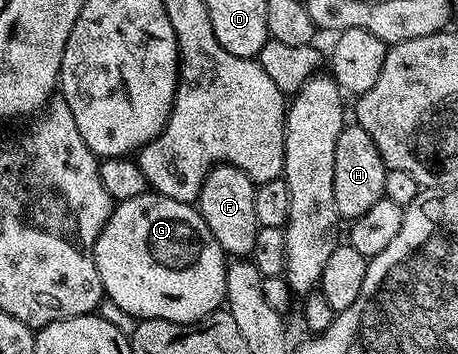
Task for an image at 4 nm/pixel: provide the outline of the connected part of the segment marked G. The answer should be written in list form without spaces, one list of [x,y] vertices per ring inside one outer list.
[[[148,191],[139,197],[133,197],[127,201],[119,201],[110,210],[110,218],[106,221],[106,225],[100,231],[100,235],[94,244],[94,262],[98,268],[98,274],[102,280],[102,292],[112,302],[116,303],[116,307],[124,307],[124,311],[128,311],[128,315],[145,319],[168,319],[172,323],[180,323],[187,325],[193,321],[198,321],[202,317],[215,312],[216,307],[221,306],[224,301],[224,266],[227,264],[227,254],[223,253],[218,240],[212,235],[212,231],[208,227],[208,223],[204,223],[202,214],[198,212],[193,204],[177,201],[176,199],[168,199],[161,197],[160,194]]]

